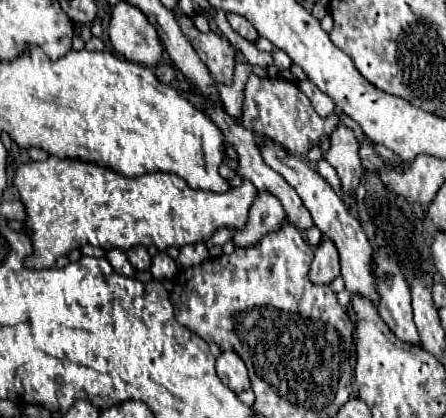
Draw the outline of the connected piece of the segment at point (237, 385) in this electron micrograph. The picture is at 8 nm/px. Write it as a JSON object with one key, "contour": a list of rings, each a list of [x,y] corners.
{"contour":[[[222,351],[216,359],[216,373],[220,381],[232,389],[234,393],[240,393],[250,387],[248,373],[244,361],[234,353],[234,351]]]}

